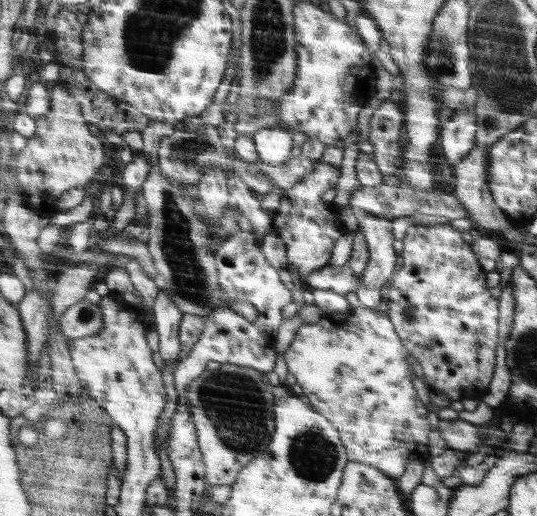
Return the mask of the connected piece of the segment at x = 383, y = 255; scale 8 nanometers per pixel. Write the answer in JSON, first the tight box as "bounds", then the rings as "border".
{"bounds":[357,214,399,289],"border":[[[357,214],[358,230],[368,244],[369,260],[360,274],[362,286],[379,289],[388,285],[394,275],[396,259],[399,255],[392,247],[394,236],[391,220],[373,214]]]}

